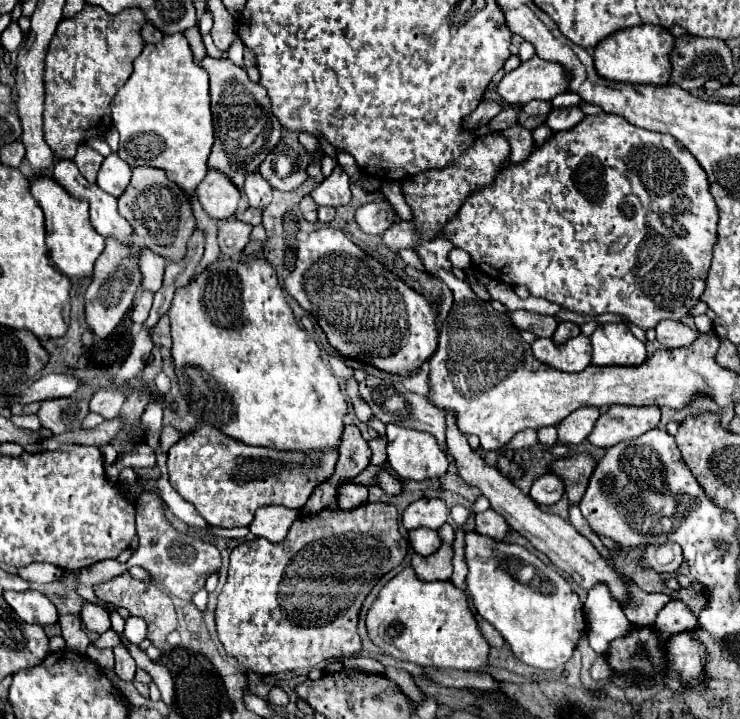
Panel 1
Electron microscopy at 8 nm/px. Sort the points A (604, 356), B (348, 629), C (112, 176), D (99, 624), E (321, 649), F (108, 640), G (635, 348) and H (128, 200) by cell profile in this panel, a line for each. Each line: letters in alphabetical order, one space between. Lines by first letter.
A G
B E
C
D
F
H

